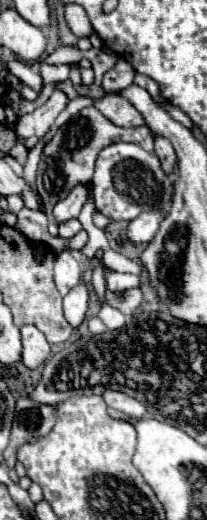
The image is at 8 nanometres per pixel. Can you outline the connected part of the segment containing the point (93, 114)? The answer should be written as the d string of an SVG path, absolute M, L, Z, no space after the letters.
M93 105L81 109L77 115L73 115L65 125L61 125L57 129L57 133L43 147L39 169L37 169L37 189L39 189L39 195L43 197L43 201L47 205L55 205L59 199L65 199L71 193L71 189L79 183L83 183L89 189L95 159L97 159L99 151L103 147L107 147L111 143L119 143L119 141L139 143L141 147L145 147L145 151L151 153L155 135L147 125L129 127L129 129L117 127Z

